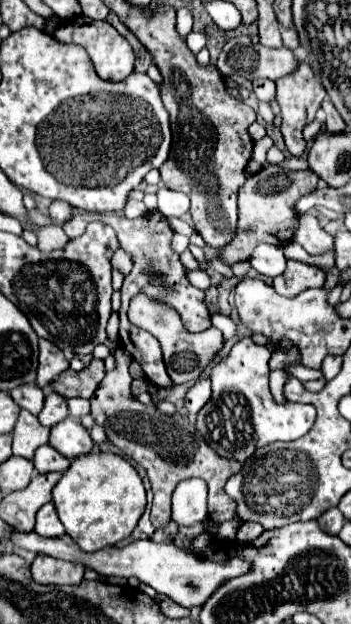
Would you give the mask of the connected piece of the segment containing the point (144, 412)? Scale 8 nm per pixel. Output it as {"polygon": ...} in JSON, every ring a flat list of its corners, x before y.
{"polygon":[[121,347,113,353,117,359,117,367,109,371,99,383,95,395,91,397,91,415,95,423,105,423,107,437,131,459,135,459,149,475,153,489,153,507,151,507,151,523,155,529,167,527,171,519,171,495,179,483,179,479,201,477,209,485,209,521,221,525,223,521,231,521,237,517,237,503,225,493,225,483,241,471,239,463,219,457,201,435,197,435,195,423,187,415,165,415,151,405,139,403,127,383,127,369,131,363,131,355,121,351]]}

